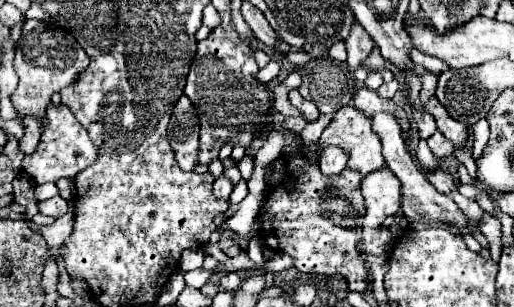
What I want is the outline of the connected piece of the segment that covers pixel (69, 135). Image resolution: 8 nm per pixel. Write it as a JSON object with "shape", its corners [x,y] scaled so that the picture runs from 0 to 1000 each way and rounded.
{"shape":[[[95,339],[91,384],[95,384],[95,404],[91,404],[88,430],[80,436],[80,463],[76,463],[72,489],[64,502],[49,508],[49,521],[45,521],[45,554],[64,580],[68,599],[111,593],[119,580],[138,586],[138,580],[146,580],[150,560],[177,541],[193,502],[189,476],[173,450],[173,430],[146,391],[146,378],[130,358],[126,339],[115,339],[115,345]]]}

